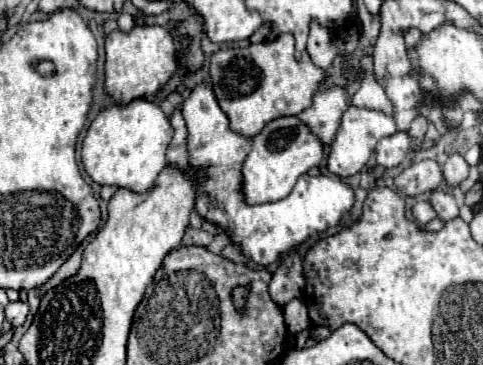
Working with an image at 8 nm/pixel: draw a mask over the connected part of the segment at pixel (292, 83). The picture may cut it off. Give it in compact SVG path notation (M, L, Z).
M281 34L273 42L261 42L247 48L227 48L211 56L211 86L221 110L229 118L233 132L245 138L257 136L263 126L275 118L299 114L311 106L315 92L327 78L323 68L317 68L307 54L295 60L295 40L291 34Z

